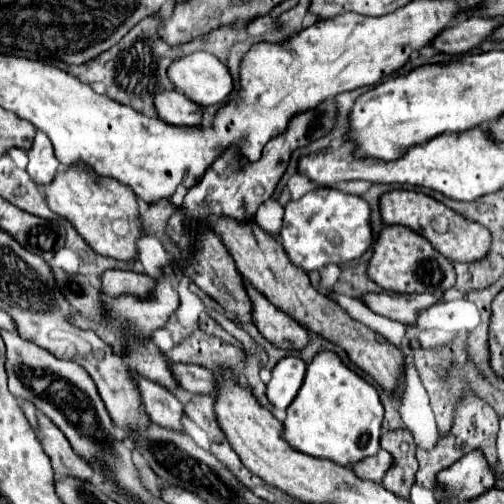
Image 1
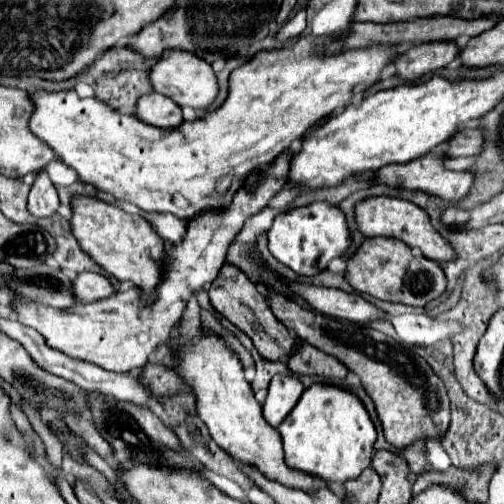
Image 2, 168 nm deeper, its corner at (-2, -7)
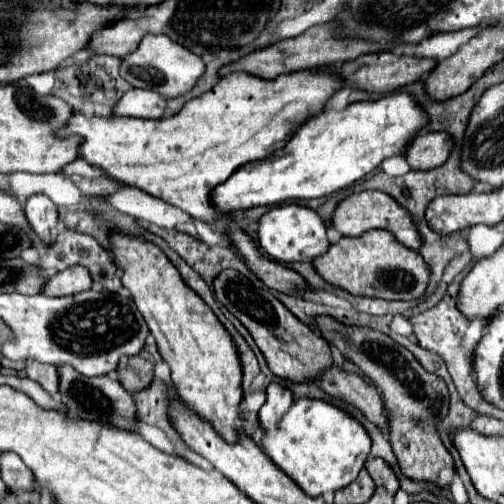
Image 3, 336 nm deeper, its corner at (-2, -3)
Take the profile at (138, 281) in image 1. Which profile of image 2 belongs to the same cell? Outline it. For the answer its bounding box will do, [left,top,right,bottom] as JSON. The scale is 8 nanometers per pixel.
[74,273,116,303]

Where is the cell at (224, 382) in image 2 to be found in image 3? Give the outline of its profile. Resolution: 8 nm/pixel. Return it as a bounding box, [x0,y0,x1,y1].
[112,235,258,441]

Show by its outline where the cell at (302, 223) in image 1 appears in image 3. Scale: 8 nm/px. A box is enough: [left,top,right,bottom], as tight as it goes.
[258,205,330,263]

